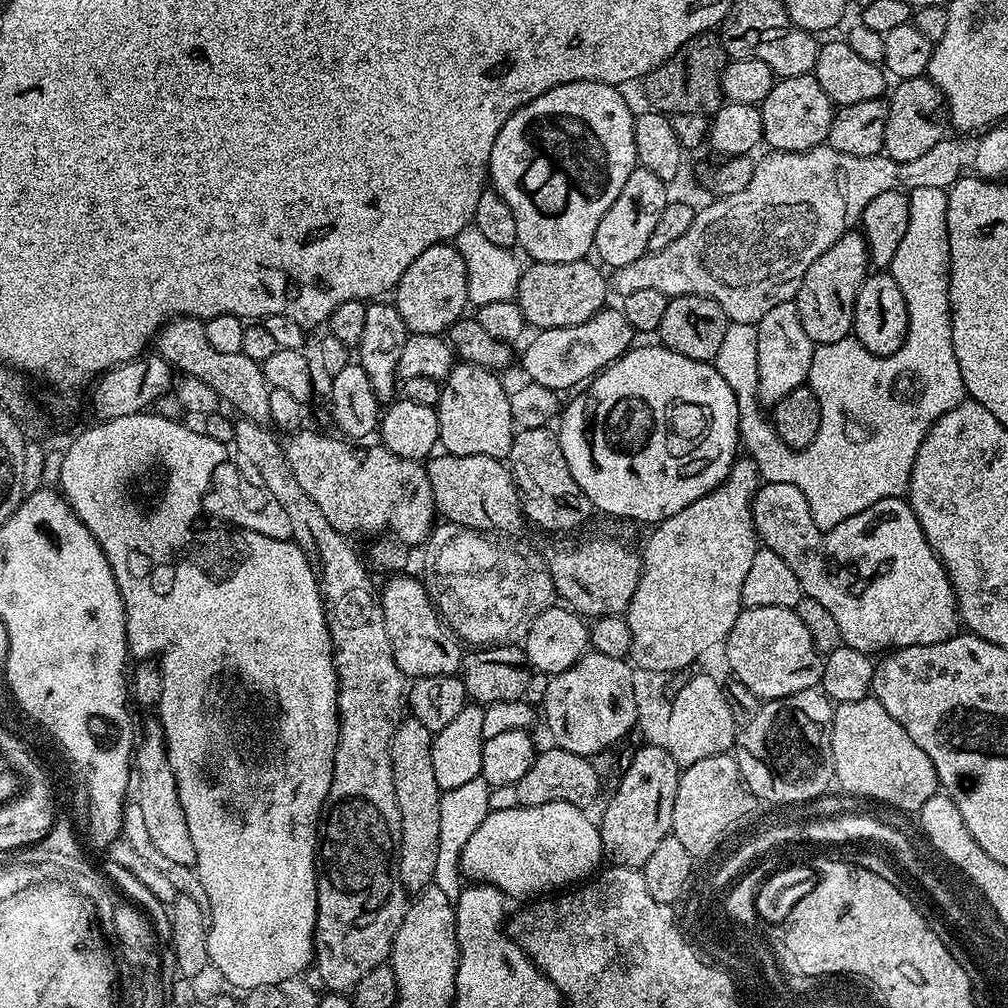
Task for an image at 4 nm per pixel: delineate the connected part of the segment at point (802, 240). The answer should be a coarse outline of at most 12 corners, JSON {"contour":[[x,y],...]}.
{"contour":[[984,132],[914,162],[769,151],[746,190],[615,269],[757,325],[886,190],[982,179]]}

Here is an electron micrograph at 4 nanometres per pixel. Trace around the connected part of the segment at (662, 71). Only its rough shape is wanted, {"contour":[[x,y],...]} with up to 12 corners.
{"contour":[[719,35],[690,38],[644,77],[653,109],[711,117],[725,103]]}

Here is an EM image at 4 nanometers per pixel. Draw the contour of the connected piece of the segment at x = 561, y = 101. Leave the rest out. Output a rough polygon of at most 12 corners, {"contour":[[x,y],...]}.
{"contour":[[614,84],[510,118],[488,178],[533,261],[585,259],[637,167]]}

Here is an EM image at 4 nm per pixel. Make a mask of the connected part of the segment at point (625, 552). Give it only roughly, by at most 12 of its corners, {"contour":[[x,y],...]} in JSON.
{"contour":[[596,536],[546,563],[581,617],[627,613],[642,556]]}

